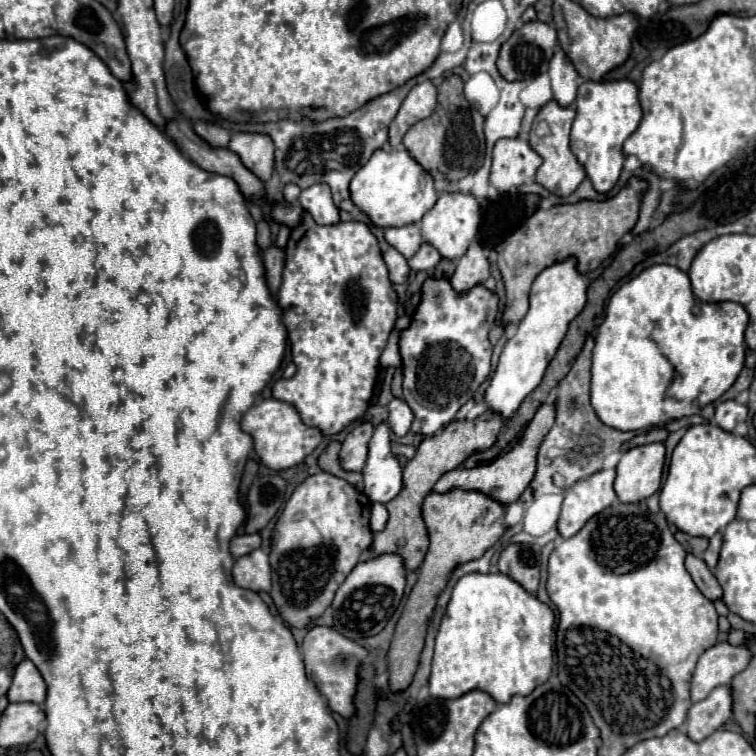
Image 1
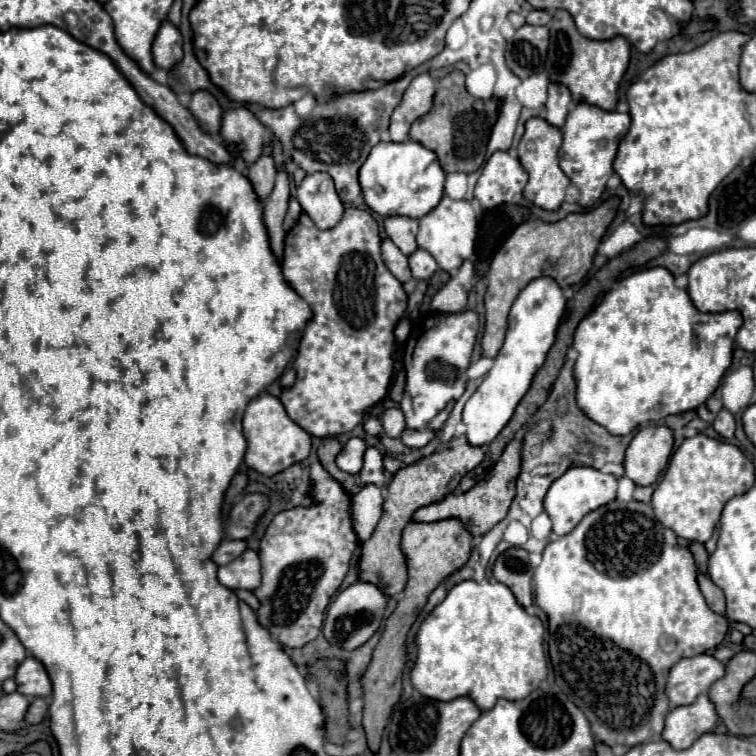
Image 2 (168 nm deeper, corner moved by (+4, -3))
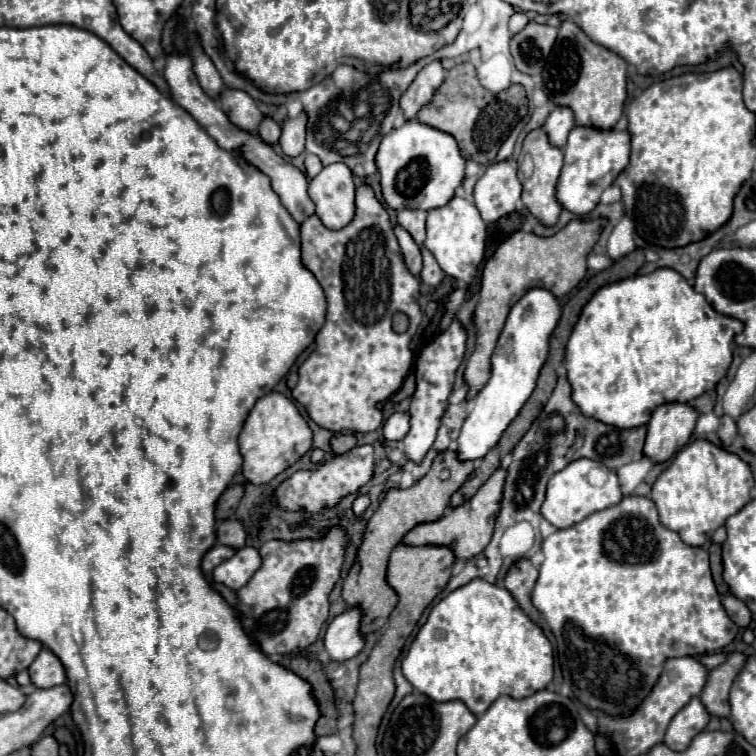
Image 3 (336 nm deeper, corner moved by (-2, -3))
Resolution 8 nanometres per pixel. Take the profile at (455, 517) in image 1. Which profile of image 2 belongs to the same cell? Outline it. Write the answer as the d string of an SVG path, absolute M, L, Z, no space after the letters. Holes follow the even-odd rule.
M445 518L437 522L409 522L403 530L403 552L407 556L409 564L409 580L403 590L403 598L397 604L395 612L389 616L385 632L373 650L373 660L363 676L363 688L365 688L365 708L363 708L363 726L367 732L367 742L371 750L379 748L383 728L391 716L393 706L401 700L403 692L403 668L407 658L407 634L413 622L417 620L419 612L427 604L429 594L437 588L441 580L445 580L451 572L459 570L471 556L471 542L473 534L465 528L465 524L459 518Z

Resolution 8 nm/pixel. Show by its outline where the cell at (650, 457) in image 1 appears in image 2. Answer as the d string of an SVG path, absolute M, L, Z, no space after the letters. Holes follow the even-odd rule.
M667 426L639 430L625 452L623 476L633 480L637 486L655 484L659 474L667 468L671 448L673 432Z

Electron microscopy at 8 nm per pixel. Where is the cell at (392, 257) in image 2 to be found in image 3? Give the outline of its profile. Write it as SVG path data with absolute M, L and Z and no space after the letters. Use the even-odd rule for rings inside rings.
M399 224L395 226L395 236L399 240L399 246L401 246L401 252L403 252L403 258L405 258L405 266L415 274L419 276L421 272L421 248L419 244L411 238L411 234L401 228Z

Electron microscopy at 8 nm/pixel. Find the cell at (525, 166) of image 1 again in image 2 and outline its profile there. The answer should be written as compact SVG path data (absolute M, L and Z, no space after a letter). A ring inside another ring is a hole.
M493 152L493 156L485 162L481 176L475 186L475 198L483 208L495 208L499 204L511 202L515 194L523 192L527 184L527 172L521 166L519 158L509 152Z

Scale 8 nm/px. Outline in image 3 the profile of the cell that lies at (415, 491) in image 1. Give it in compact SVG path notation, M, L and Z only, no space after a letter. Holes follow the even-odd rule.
M445 450L445 452L437 454L431 470L417 484L413 484L407 490L395 488L385 494L377 512L371 516L371 520L367 522L367 526L363 530L363 542L357 550L357 566L355 566L355 570L351 570L347 574L347 578L343 582L343 600L347 602L347 608L361 608L363 636L381 630L387 624L389 614L397 604L397 594L389 588L389 584L385 580L387 560L389 560L391 550L403 540L405 532L409 532L417 524L439 520L445 514L445 510L449 508L451 494L457 488L461 488L461 484L465 484L465 480L469 478L471 472L473 472L473 464L461 464L457 460L457 456L453 456L451 450Z

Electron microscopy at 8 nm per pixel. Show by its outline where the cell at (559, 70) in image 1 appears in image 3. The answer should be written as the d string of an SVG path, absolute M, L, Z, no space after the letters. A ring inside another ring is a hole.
M553 108L553 112L549 114L549 118L545 120L545 132L549 136L549 142L555 148L563 148L567 144L567 136L573 130L575 120L573 120L573 112L569 112L569 108Z

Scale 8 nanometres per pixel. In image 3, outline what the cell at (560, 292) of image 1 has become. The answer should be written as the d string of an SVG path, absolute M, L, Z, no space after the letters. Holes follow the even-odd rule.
M531 288L509 312L503 332L491 356L491 376L481 392L475 396L473 408L463 422L457 438L457 460L481 460L501 438L509 422L519 414L527 398L531 396L541 364L549 352L549 336L555 330L561 316L557 298L545 288Z

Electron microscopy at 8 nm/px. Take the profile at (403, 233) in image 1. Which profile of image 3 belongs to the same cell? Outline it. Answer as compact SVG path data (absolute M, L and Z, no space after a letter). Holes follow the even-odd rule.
M405 208L405 210L399 210L397 214L397 222L417 240L417 244L423 244L425 240L425 218L427 218L425 210Z

